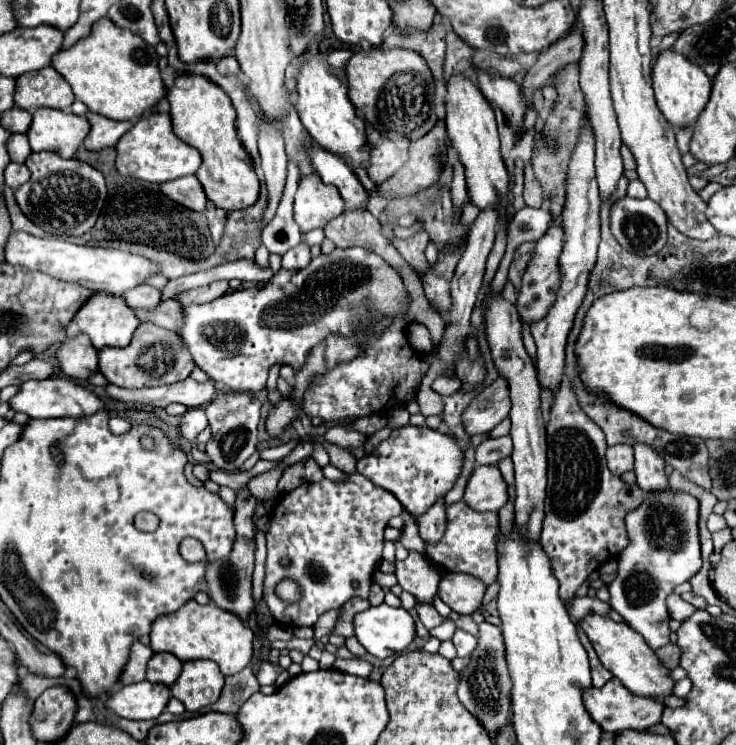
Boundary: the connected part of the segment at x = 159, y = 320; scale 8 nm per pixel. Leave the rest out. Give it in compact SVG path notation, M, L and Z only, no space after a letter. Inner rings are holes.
M162 300L158 308L132 308L140 322L152 322L160 328L178 332L182 324L182 310L176 300Z

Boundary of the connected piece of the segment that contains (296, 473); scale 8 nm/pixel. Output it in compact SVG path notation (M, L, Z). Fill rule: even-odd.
M298 462L298 464L288 466L288 468L284 470L280 482L278 482L278 490L280 490L280 492L290 492L290 490L298 488L298 486L304 482L302 470L304 470L304 462Z

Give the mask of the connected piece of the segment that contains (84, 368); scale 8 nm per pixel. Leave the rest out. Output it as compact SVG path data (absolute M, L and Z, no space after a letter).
M82 334L62 342L58 350L58 362L62 372L78 382L88 380L98 372L98 352Z

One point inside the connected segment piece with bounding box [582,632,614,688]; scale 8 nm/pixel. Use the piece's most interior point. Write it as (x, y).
(600, 675)

